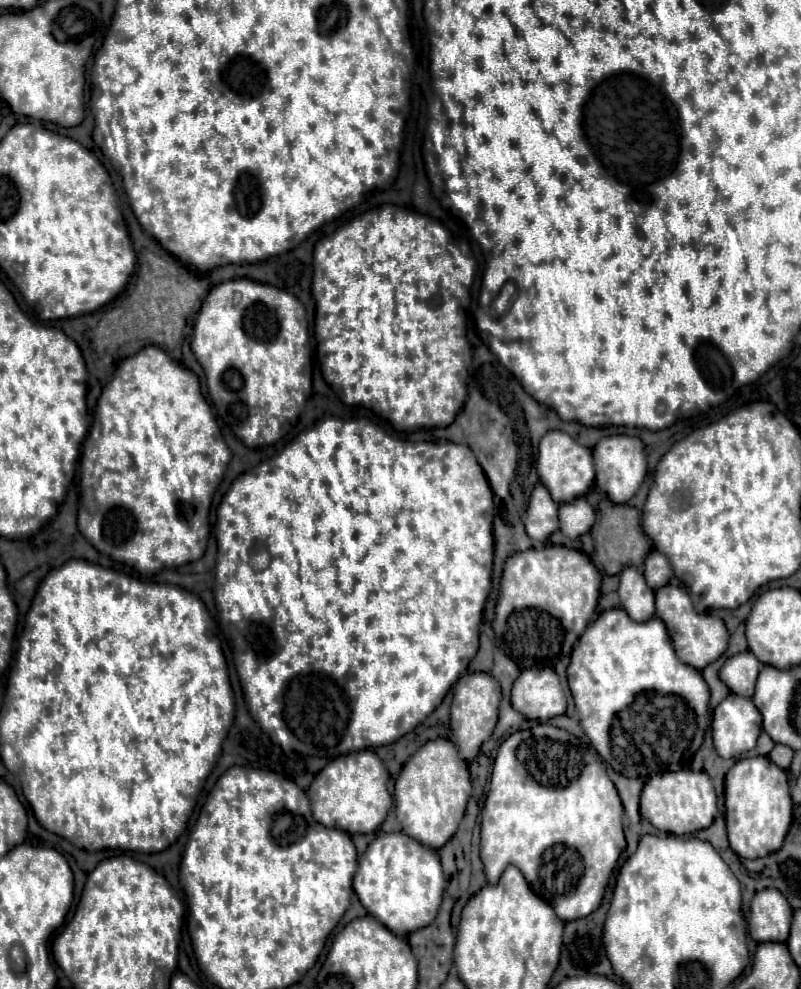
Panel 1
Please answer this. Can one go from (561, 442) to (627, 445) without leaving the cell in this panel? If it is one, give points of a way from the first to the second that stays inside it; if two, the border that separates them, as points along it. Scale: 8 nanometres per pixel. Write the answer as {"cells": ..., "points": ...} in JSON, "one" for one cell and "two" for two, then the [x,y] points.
{"cells":"two","points":[[593,449],[593,465],[595,466],[594,488]]}

